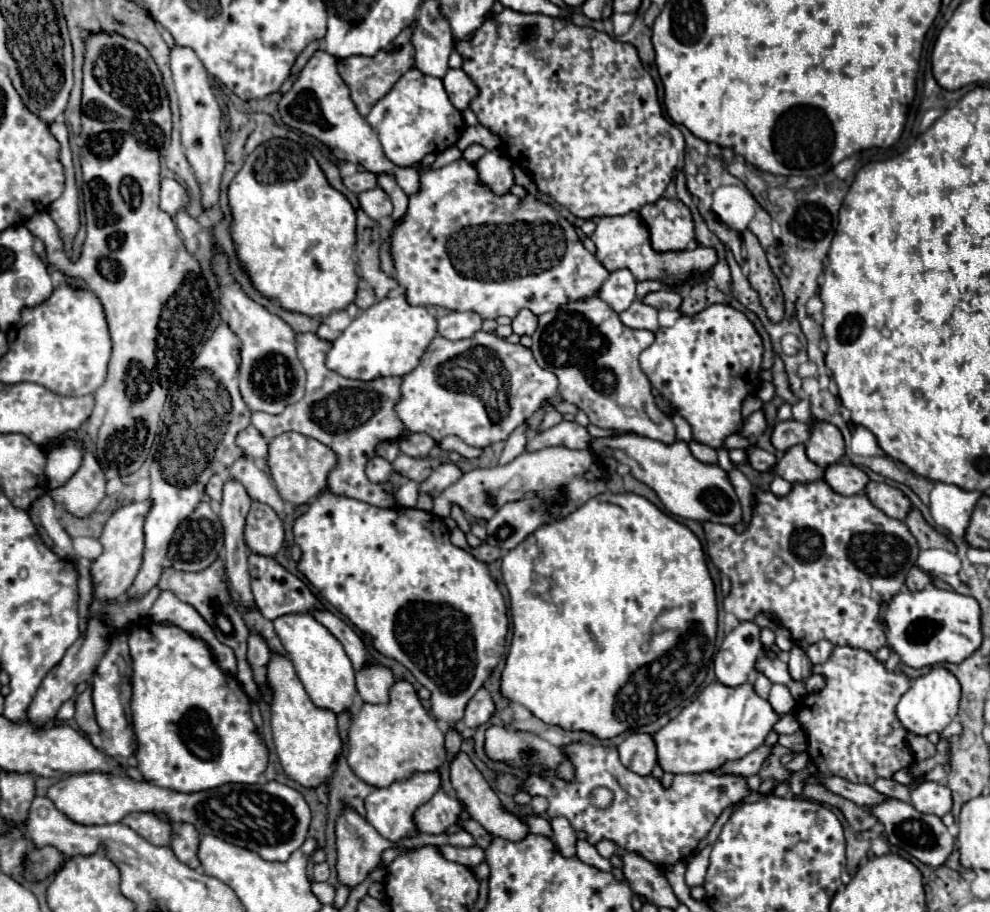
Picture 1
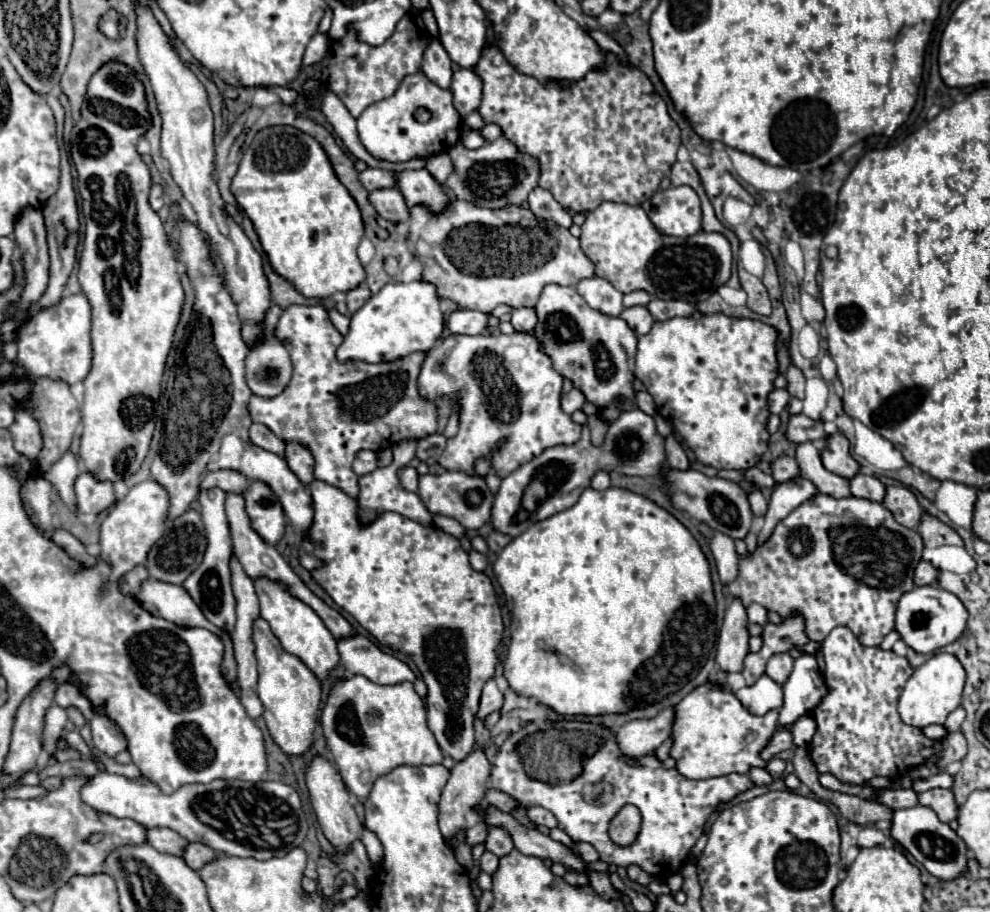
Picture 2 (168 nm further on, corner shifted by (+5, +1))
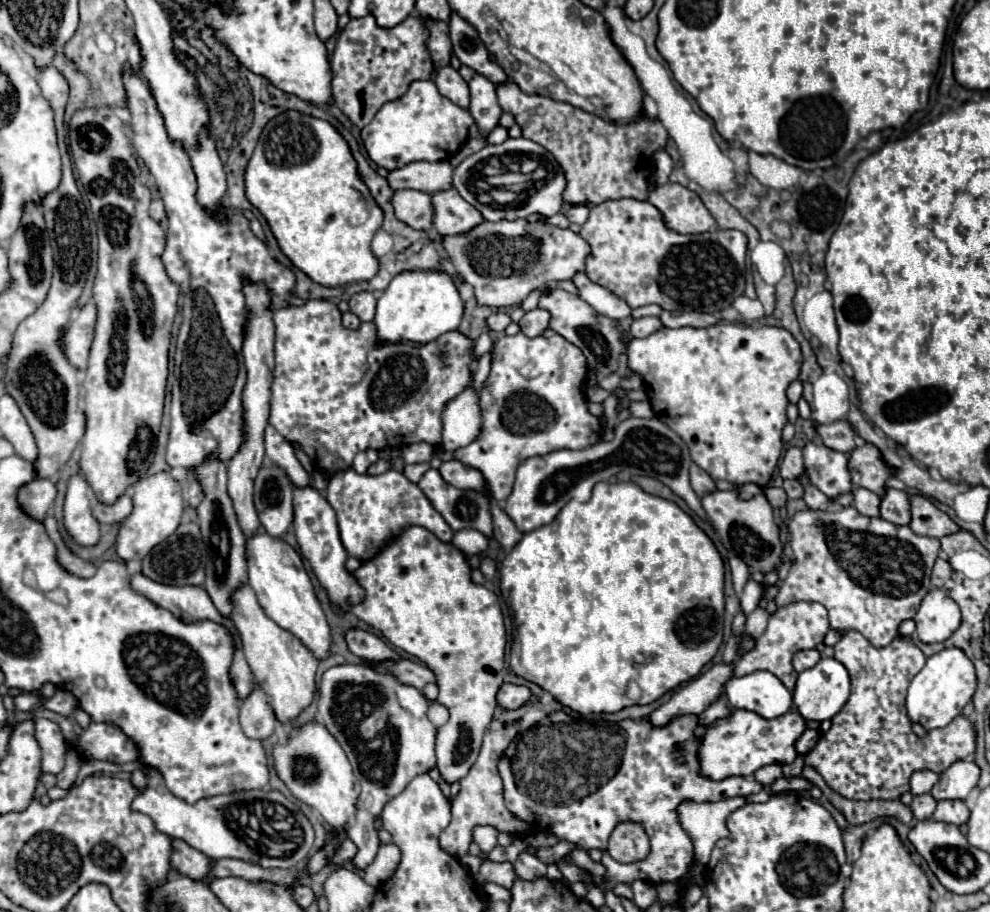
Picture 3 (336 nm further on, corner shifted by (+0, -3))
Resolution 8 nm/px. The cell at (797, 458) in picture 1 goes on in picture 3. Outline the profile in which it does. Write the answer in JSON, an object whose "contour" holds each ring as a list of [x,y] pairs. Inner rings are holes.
{"contour":[[[856,488],[854,490],[854,508],[862,514],[862,516],[868,516],[868,518],[874,518],[874,516],[880,516],[880,496],[866,490],[866,488]]]}

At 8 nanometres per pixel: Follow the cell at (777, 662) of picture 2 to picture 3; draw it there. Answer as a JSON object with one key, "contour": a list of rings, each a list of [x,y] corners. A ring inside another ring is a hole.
{"contour":[[[802,650],[798,654],[794,654],[794,668],[796,672],[804,672],[806,668],[812,668],[816,662],[820,660],[820,652],[818,650]]]}

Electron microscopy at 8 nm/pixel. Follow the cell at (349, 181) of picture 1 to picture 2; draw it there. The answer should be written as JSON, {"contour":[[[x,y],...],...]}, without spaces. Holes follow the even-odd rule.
{"contour":[[[367,168],[367,170],[359,172],[359,182],[361,182],[369,192],[371,192],[371,190],[379,190],[379,188],[391,188],[391,186],[395,186],[393,172],[377,170],[377,168]]]}

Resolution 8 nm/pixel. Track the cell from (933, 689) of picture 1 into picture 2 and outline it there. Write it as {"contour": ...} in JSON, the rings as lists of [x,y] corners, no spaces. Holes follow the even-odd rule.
{"contour":[[[945,652],[933,654],[925,664],[915,668],[913,676],[907,680],[897,710],[905,724],[915,728],[925,728],[931,724],[945,724],[945,718],[959,706],[961,692],[965,686],[965,670],[961,662]]]}

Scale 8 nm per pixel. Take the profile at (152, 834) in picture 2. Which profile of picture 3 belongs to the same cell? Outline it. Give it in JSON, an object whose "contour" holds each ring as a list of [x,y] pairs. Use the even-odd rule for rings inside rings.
{"contour":[[[174,840],[174,852],[172,852],[172,866],[182,874],[192,880],[202,880],[210,884],[210,860],[188,846],[184,840]]]}

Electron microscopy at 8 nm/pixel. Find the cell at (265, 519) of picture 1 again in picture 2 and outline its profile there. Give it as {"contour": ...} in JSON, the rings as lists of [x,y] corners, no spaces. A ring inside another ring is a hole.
{"contour":[[[253,482],[245,494],[245,510],[251,528],[267,542],[277,544],[285,532],[285,514],[277,496],[263,482]]]}

